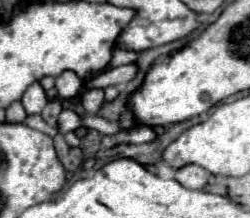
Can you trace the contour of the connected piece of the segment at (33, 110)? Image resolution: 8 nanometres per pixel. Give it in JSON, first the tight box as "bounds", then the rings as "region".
{"bounds":[21,82,49,114],"region":[[[39,82],[31,84],[31,86],[25,90],[23,98],[21,98],[21,104],[25,106],[27,114],[41,114],[41,110],[45,108],[47,102],[49,102],[49,98],[47,98],[47,94],[45,94],[45,90],[41,88]]]}

